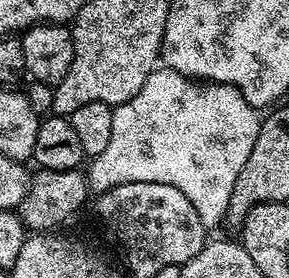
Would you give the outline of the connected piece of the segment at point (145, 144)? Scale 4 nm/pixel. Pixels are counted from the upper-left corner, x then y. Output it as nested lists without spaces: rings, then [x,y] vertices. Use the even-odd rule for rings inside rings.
[[[160,66],[146,78],[146,86],[142,86],[134,98],[115,105],[112,113],[114,127],[110,143],[102,154],[91,157],[86,168],[89,189],[99,194],[126,182],[162,182],[182,190],[182,194],[190,198],[205,229],[212,230],[222,224],[234,182],[238,182],[238,174],[242,174],[242,166],[246,166],[246,158],[250,158],[250,150],[254,150],[254,138],[260,133],[261,113],[246,102],[244,95],[233,84],[199,84],[173,68]]]

